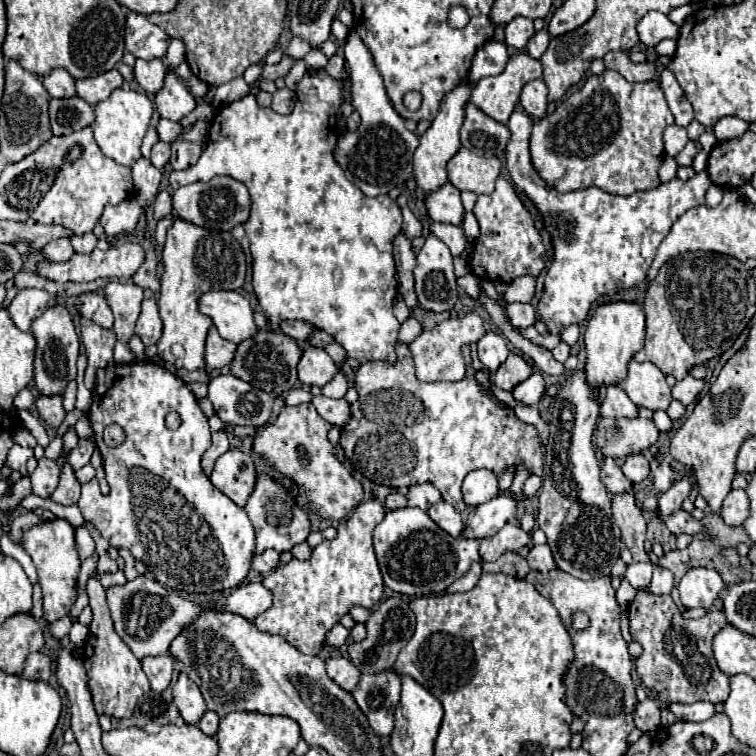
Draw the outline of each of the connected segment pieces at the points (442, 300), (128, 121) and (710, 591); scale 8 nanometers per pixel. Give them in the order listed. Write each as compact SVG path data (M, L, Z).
M431 232L425 238L425 246L417 254L415 268L415 292L419 306L425 310L451 310L459 300L459 286L453 274L453 256L437 236Z
M117 88L107 100L95 106L95 142L101 152L113 158L121 166L133 166L141 158L141 140L149 128L153 114L153 102L143 92L135 92L131 88Z
M691 568L679 582L679 594L685 608L709 608L723 590L721 576L711 568Z

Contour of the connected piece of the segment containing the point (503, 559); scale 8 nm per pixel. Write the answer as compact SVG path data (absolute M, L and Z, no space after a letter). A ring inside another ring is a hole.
M505 552L505 554L499 556L499 560L495 560L495 562L481 562L481 564L483 564L483 570L501 572L501 574L515 576L515 578L525 578L527 572L529 572L527 560L521 558L515 552Z

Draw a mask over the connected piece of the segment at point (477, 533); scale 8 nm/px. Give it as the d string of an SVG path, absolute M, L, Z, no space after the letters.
M509 490L499 492L489 502L477 506L467 518L467 536L469 538L485 538L493 536L503 528L503 524L511 522L517 516L517 500Z

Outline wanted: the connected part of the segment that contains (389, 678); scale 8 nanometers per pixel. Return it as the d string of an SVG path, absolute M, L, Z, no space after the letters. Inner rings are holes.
M387 670L379 676L365 674L353 692L357 706L369 720L369 726L381 738L387 738L393 732L393 712L399 702L399 692L401 680L395 670Z

